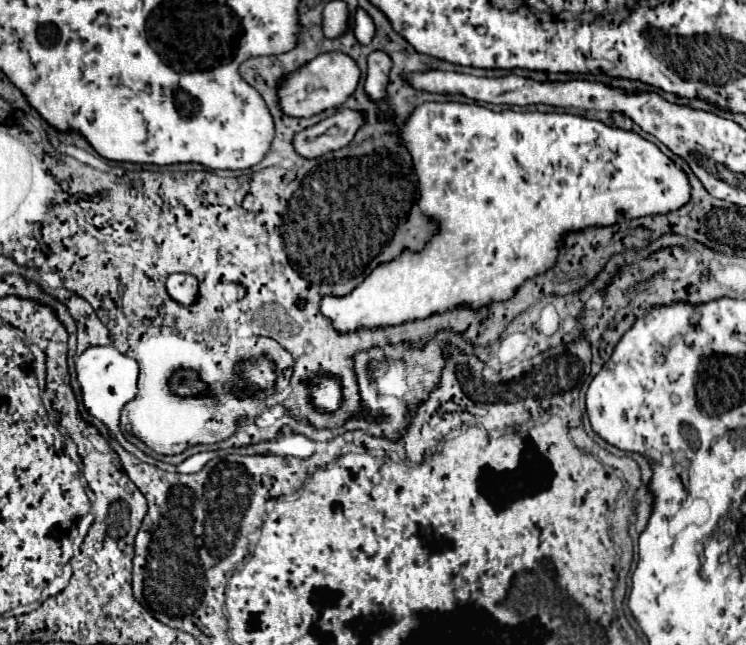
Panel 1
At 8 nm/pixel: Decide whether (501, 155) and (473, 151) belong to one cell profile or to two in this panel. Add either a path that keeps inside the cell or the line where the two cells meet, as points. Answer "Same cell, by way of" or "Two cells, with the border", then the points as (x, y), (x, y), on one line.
Same cell, by way of (485, 155)

